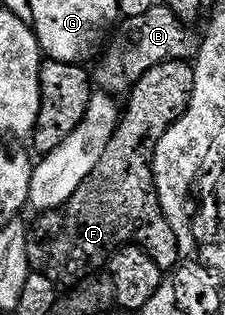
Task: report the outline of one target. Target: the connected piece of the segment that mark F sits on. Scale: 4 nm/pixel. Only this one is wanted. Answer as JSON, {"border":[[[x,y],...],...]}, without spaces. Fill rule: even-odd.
{"border":[[[166,61],[147,71],[128,94],[129,106],[124,106],[123,116],[117,122],[115,135],[111,135],[111,143],[107,143],[107,151],[103,159],[95,165],[95,171],[79,183],[79,191],[67,199],[58,209],[47,209],[34,225],[28,226],[27,255],[32,272],[47,275],[51,283],[59,287],[78,285],[91,273],[100,272],[113,257],[115,250],[122,245],[133,242],[147,251],[155,263],[159,263],[162,271],[173,271],[178,268],[181,252],[177,246],[177,236],[173,234],[171,223],[162,213],[157,188],[153,182],[153,152],[171,126],[186,113],[194,93],[194,69],[190,62]]]}

